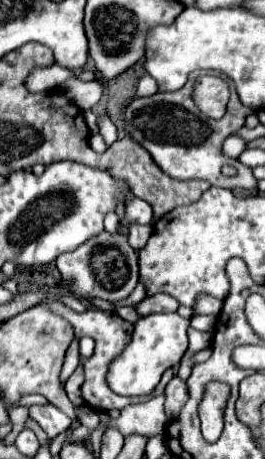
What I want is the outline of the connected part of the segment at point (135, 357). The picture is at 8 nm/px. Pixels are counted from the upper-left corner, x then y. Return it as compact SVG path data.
M151 314L145 318L139 318L131 336L131 344L119 354L115 360L111 360L111 368L107 370L107 384L115 394L133 394L133 396L145 396L151 394L153 388L159 384L161 374L167 368L173 368L179 364L181 356L187 350L187 328L189 320L181 318L179 314Z

